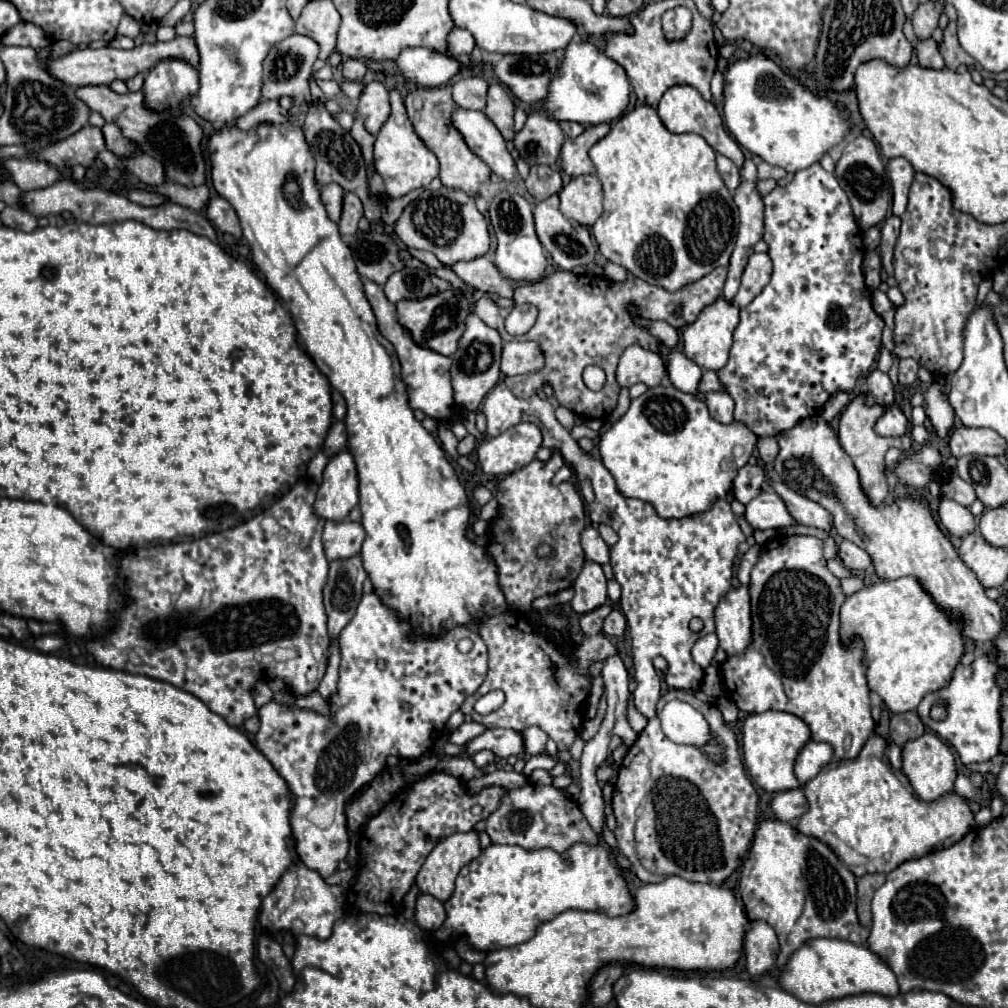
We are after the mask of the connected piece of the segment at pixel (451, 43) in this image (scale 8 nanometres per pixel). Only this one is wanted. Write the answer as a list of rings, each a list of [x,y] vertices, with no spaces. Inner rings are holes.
[[[453,28],[447,36],[447,52],[451,56],[469,56],[475,48],[475,38],[463,30],[463,28]]]

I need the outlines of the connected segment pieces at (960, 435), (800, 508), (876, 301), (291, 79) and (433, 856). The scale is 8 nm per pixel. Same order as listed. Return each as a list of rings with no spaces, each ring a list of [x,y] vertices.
[[[957,426],[949,434],[949,450],[953,456],[961,458],[965,454],[989,454],[1003,456],[1005,442],[991,428],[969,428]]]
[[[771,482],[771,486],[783,498],[783,502],[785,502],[789,514],[795,518],[795,522],[799,522],[803,526],[821,528],[825,532],[829,532],[833,528],[831,514],[823,506],[807,500],[805,496],[799,496],[791,488],[787,488],[783,482]]]
[[[875,290],[875,292],[873,292],[873,296],[871,296],[871,302],[873,302],[873,310],[883,318],[885,326],[893,330],[893,326],[895,326],[895,324],[893,324],[895,306],[893,306],[893,304],[891,304],[891,300],[887,298],[887,294],[885,294],[885,292],[881,292],[881,290]]]
[[[291,34],[285,40],[277,42],[267,58],[263,60],[263,88],[261,88],[261,102],[265,100],[279,100],[281,96],[291,96],[293,106],[289,110],[289,121],[303,126],[307,108],[311,106],[311,92],[309,92],[309,78],[313,72],[313,64],[319,58],[319,44],[301,34]]]
[[[473,830],[447,836],[433,848],[421,866],[417,874],[417,888],[439,902],[447,902],[455,892],[455,878],[479,854],[479,836]]]

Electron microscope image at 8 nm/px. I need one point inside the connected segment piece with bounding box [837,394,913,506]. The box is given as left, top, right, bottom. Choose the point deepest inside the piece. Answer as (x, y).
(857, 435)

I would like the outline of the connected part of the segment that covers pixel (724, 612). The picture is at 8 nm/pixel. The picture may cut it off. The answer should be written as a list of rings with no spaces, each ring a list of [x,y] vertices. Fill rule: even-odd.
[[[739,586],[727,592],[715,610],[715,634],[727,656],[741,656],[753,642],[749,590]]]

